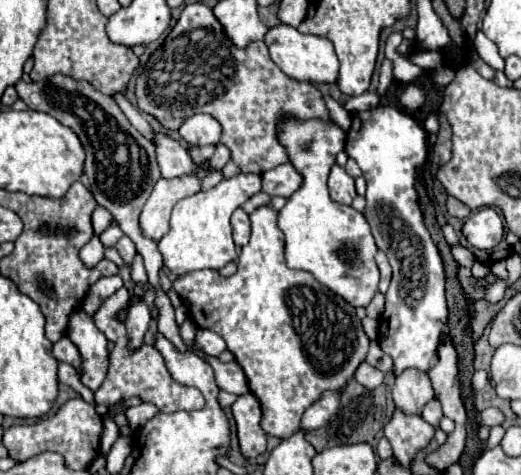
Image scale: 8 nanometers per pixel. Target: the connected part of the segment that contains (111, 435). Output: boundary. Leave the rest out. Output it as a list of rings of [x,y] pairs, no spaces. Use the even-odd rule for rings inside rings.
[[[111,406],[109,408],[108,414],[103,420],[103,431],[100,440],[100,451],[101,453],[107,455],[111,450],[113,444],[119,438],[119,430],[116,423],[113,420],[113,413],[115,412],[115,407]]]

